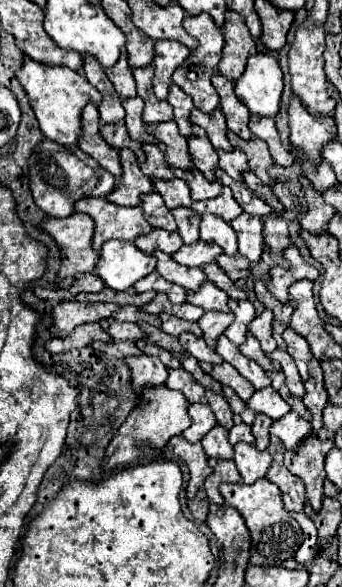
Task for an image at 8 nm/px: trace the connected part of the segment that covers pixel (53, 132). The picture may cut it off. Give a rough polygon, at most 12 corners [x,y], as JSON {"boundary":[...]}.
{"boundary":[[65,65],[17,71],[43,135],[73,147],[101,93]]}

